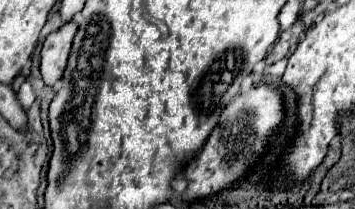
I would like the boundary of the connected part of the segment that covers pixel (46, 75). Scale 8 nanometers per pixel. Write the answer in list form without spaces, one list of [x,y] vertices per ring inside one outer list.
[[[73,19],[69,23],[65,23],[61,29],[53,31],[45,37],[43,51],[41,51],[41,73],[43,73],[43,79],[47,85],[55,85],[55,81],[61,79],[77,27],[79,25]]]

